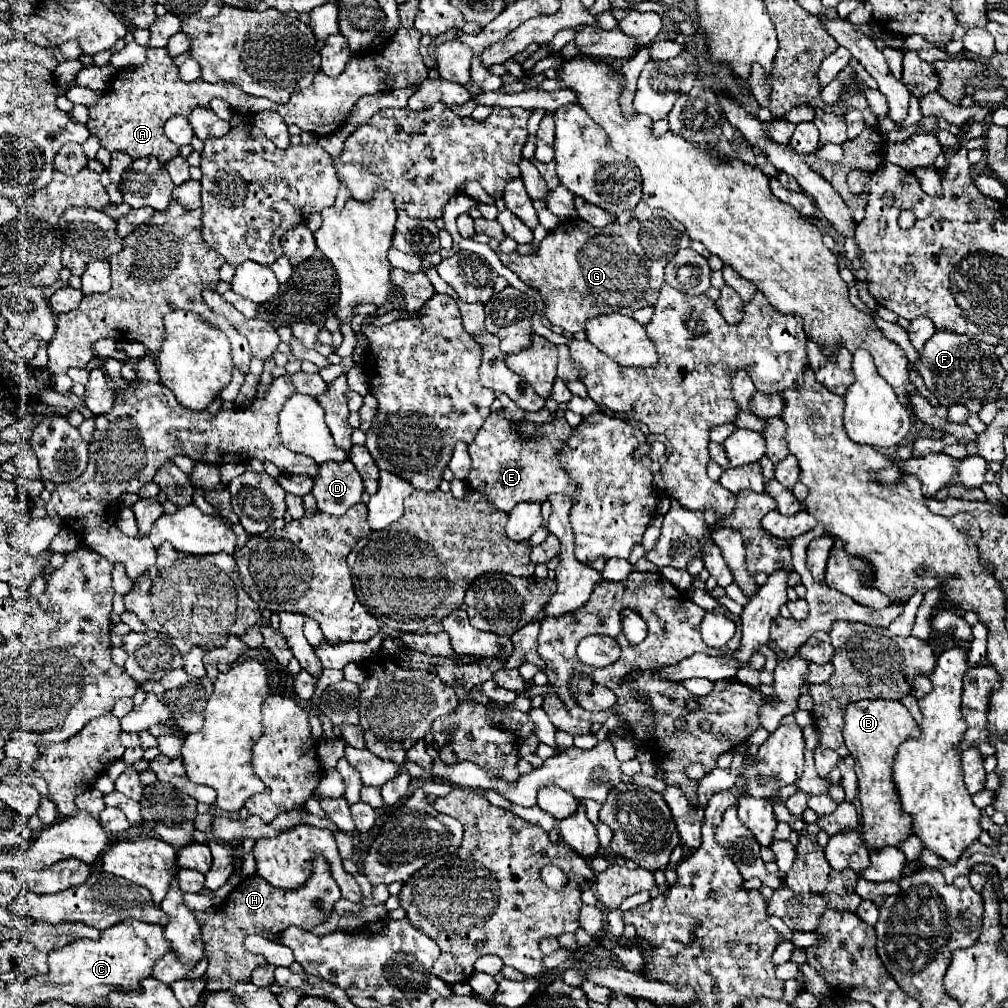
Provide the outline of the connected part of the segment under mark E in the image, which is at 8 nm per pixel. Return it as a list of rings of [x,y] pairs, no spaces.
[[[504,410],[490,414],[480,428],[476,440],[468,446],[472,456],[472,470],[466,478],[468,486],[486,496],[502,512],[510,512],[522,500],[546,502],[552,494],[562,494],[570,500],[578,494],[578,484],[560,466],[560,452],[570,438],[570,424],[564,418],[564,410],[558,410],[546,424],[536,422],[512,422],[506,420]]]

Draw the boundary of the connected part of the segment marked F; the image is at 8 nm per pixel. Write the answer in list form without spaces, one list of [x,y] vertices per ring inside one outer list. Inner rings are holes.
[[[940,330],[926,342],[924,350],[920,352],[916,370],[920,372],[932,394],[938,398],[940,406],[948,408],[952,404],[962,404],[970,412],[980,412],[984,404],[996,402],[1004,378],[1004,368],[1000,366],[992,344],[958,336],[950,330]]]

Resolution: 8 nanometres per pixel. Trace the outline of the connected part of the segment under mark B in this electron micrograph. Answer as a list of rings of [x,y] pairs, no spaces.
[[[860,700],[846,708],[844,740],[856,760],[858,776],[858,798],[862,804],[862,838],[874,848],[882,850],[886,846],[898,846],[912,834],[912,818],[902,810],[898,790],[892,778],[892,766],[898,746],[908,738],[918,738],[920,728],[910,716],[910,712],[894,700]]]

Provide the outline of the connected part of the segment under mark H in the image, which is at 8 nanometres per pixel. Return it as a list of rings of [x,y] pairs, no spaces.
[[[316,856],[312,860],[312,870],[300,888],[294,890],[282,890],[282,888],[272,888],[266,880],[262,880],[258,874],[242,878],[242,882],[232,890],[232,894],[226,898],[226,902],[214,912],[206,914],[196,912],[197,920],[202,924],[202,940],[204,940],[204,950],[208,956],[208,970],[204,978],[208,980],[208,990],[228,990],[236,986],[238,982],[248,982],[254,966],[250,966],[250,954],[244,946],[242,940],[248,934],[260,934],[268,940],[278,942],[278,934],[286,930],[288,926],[300,926],[306,930],[312,930],[324,916],[330,914],[330,908],[340,900],[340,888],[334,882],[330,874],[330,864],[326,862],[324,856]]]

